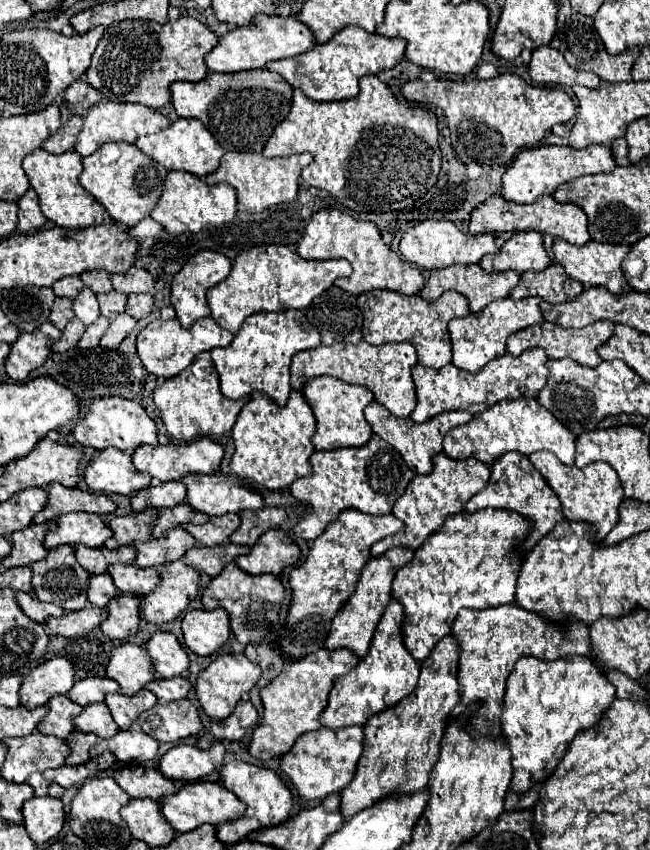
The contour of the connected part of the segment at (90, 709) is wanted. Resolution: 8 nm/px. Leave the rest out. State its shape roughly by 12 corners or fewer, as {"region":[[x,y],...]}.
{"region":[[105,703],[87,705],[75,717],[75,731],[111,737],[115,721]]}

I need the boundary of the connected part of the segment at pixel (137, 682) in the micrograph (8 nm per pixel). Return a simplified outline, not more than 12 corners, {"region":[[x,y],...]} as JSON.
{"region":[[131,643],[111,651],[105,671],[123,695],[155,679],[147,651]]}

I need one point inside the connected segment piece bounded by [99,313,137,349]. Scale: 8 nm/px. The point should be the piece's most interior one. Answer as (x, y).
(122, 325)

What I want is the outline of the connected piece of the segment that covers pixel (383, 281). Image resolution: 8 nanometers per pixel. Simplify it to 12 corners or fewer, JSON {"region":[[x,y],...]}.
{"region":[[339,209],[311,217],[297,253],[347,259],[335,285],[351,295],[417,295],[417,267],[381,241],[375,223]]}

